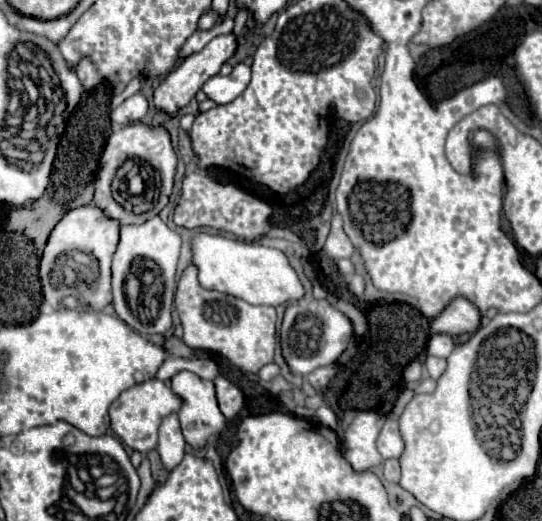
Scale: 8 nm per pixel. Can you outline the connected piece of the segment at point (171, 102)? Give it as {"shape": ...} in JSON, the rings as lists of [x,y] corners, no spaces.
{"shape":[[[223,34],[223,36],[215,36],[201,52],[187,56],[187,58],[185,58],[177,68],[173,68],[173,70],[163,78],[163,82],[155,88],[155,94],[153,94],[153,104],[155,104],[155,108],[157,108],[159,112],[163,112],[165,116],[175,118],[177,112],[179,112],[183,106],[187,106],[187,104],[195,98],[195,94],[203,88],[203,84],[205,84],[209,78],[213,78],[213,76],[219,74],[221,66],[235,54],[235,50],[237,50],[237,38],[235,38],[233,34]]]}

